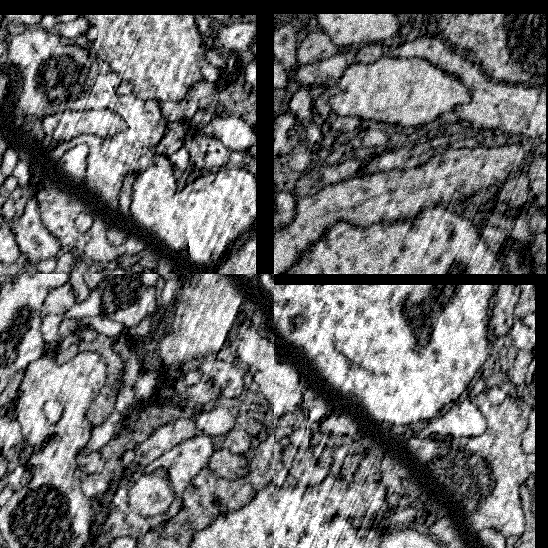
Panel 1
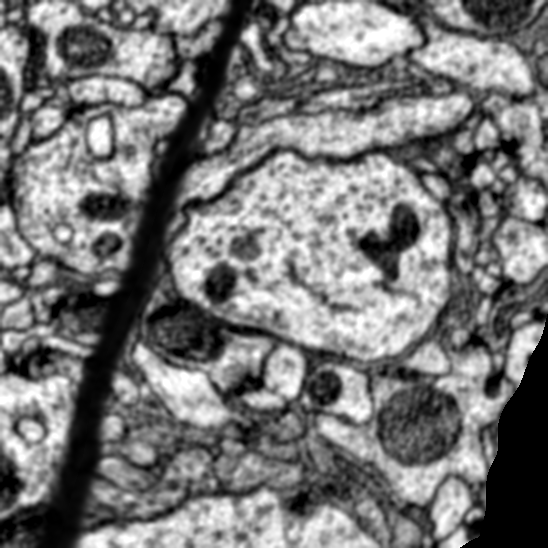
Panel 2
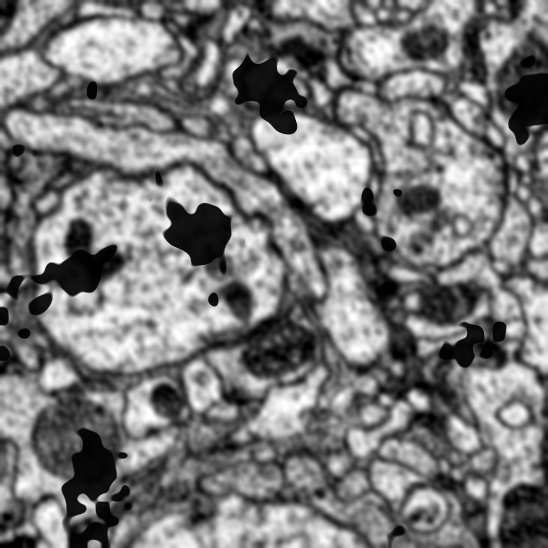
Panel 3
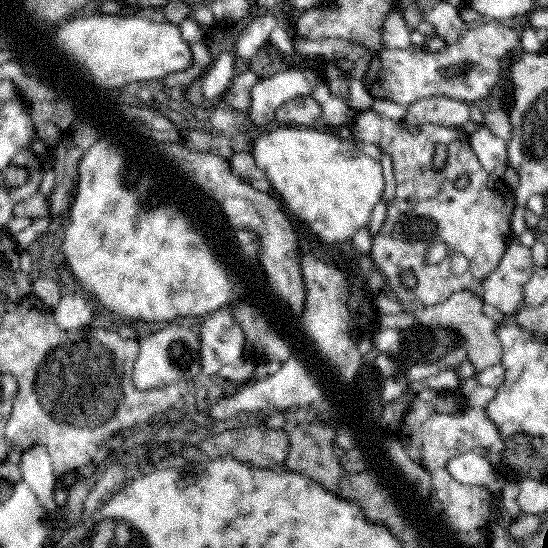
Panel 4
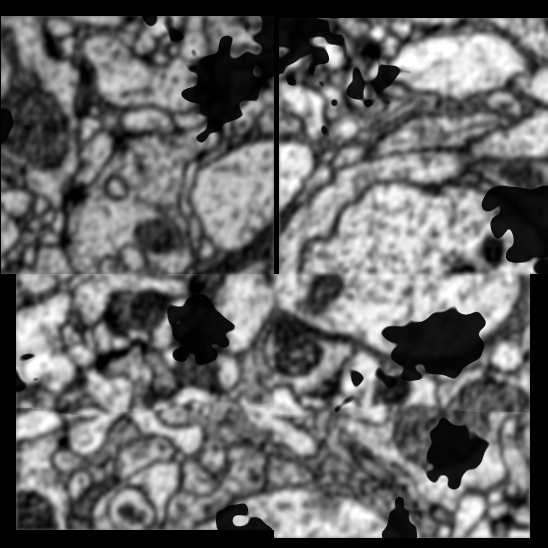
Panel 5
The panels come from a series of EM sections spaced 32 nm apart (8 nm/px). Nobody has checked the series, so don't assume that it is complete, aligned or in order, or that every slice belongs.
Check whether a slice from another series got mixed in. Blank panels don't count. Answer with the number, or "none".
none

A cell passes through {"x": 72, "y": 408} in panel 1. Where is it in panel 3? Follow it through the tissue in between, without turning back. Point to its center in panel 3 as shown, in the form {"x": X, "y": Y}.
{"x": 527, "y": 522}

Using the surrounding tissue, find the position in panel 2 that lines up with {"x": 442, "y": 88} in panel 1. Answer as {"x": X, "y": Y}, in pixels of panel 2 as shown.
{"x": 393, "y": 31}

